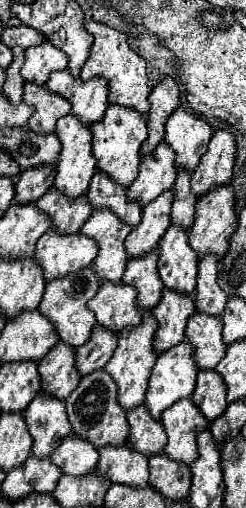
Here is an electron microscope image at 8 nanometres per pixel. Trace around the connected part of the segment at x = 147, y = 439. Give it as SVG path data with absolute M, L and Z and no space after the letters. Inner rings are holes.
M145 404L137 406L135 410L127 410L127 422L131 426L127 442L141 450L143 454L159 454L167 444L167 434L163 424L151 416Z

